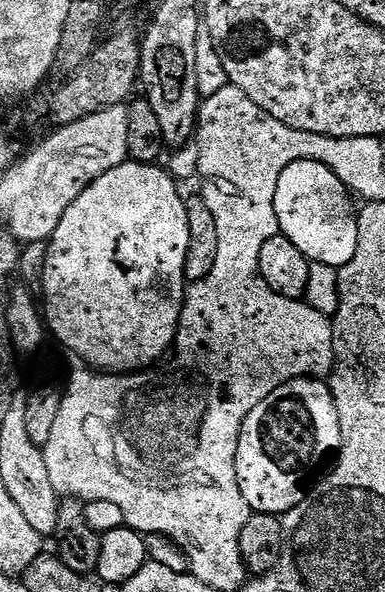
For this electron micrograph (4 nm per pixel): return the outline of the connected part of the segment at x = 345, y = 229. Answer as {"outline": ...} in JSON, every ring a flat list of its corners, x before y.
{"outline":[[294,161,280,178,278,214,280,230,294,241,309,263,321,263,342,268,358,249,357,204,352,204,353,192,326,165,318,161]]}

